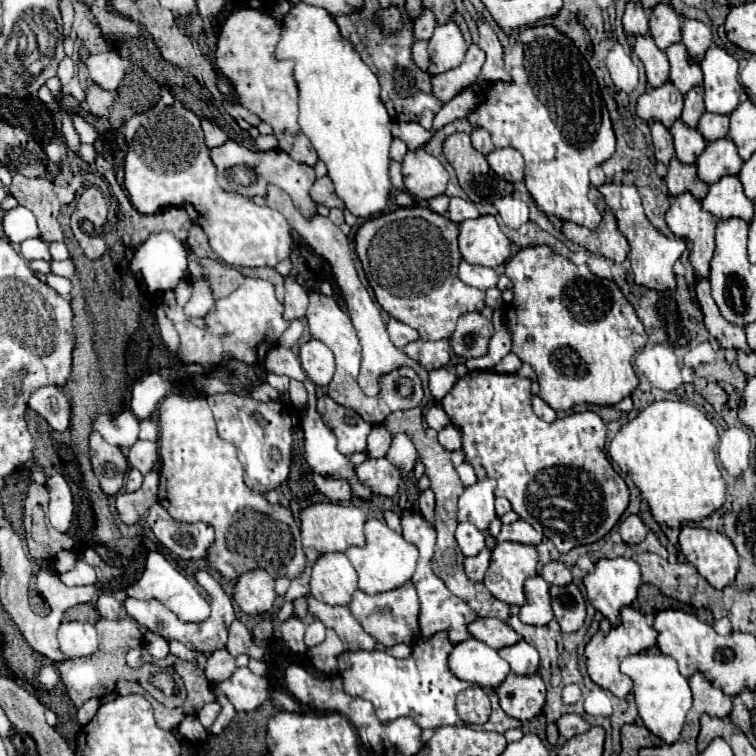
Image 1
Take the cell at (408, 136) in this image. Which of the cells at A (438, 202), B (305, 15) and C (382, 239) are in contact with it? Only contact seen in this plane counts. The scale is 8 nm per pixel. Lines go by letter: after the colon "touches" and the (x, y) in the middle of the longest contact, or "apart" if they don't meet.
A: apart
B: touches (391, 130)
C: apart

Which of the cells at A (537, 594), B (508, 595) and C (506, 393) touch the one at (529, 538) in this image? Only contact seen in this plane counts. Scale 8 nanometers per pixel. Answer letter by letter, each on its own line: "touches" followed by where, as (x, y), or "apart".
A: apart
B: touches (515, 541)
C: touches (532, 527)

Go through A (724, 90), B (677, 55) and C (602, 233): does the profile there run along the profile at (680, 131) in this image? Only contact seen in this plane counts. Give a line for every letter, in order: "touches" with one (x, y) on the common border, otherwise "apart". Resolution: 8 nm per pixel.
A: apart
B: apart
C: apart

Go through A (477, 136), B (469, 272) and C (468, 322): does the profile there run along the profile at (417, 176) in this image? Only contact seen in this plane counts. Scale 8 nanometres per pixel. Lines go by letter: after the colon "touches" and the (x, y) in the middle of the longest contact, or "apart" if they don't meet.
A: apart
B: apart
C: apart

